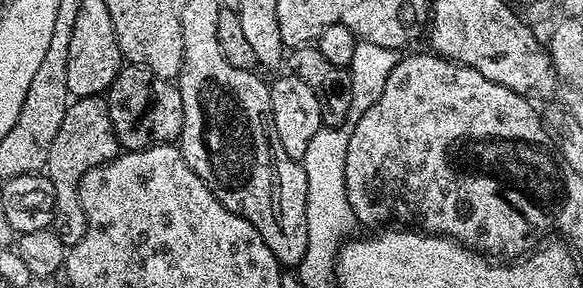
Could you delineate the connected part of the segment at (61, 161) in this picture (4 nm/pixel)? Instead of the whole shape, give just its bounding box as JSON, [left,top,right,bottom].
[47,95,119,249]

